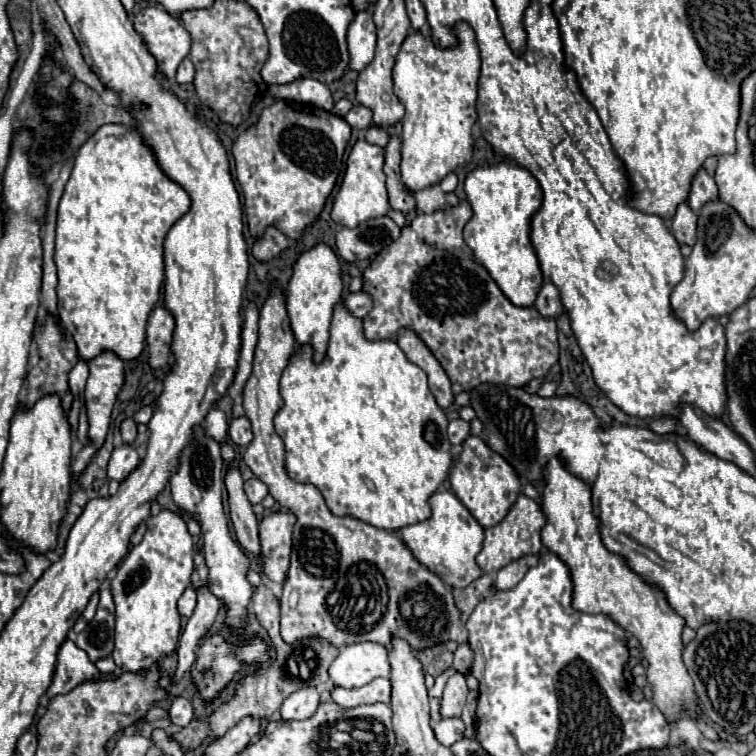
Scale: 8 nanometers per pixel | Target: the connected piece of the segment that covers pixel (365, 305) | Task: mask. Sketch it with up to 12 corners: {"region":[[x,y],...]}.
{"region":[[366,291],[350,293],[344,299],[356,317],[372,309],[372,297]]}

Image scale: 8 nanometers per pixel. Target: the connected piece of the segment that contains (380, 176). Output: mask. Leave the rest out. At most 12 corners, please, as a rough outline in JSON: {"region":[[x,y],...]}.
{"region":[[354,143],[330,217],[354,229],[390,211],[384,149]]}

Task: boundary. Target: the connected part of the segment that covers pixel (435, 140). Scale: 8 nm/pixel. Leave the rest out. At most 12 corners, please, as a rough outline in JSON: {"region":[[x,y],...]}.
{"region":[[410,31],[394,65],[402,183],[472,159],[480,51]]}

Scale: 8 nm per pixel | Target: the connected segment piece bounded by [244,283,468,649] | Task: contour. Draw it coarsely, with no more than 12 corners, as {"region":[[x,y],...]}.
{"region":[[260,309],[244,461],[296,515],[282,639],[464,643],[450,587],[394,531],[288,477],[272,421],[296,341]]}

